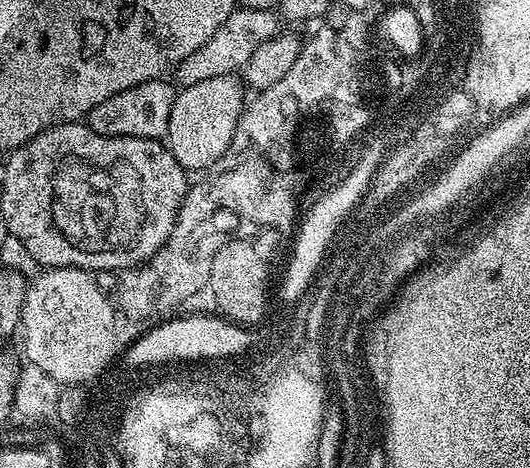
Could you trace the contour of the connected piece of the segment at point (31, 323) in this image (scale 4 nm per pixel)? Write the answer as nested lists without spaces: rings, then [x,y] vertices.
[[[57,266],[39,273],[43,274],[30,279],[23,301],[21,330],[27,333],[23,338],[26,361],[41,368],[46,375],[63,386],[68,386],[70,381],[78,383],[81,378],[99,376],[115,361],[121,350],[119,326],[115,323],[115,310],[110,300],[103,295],[102,288],[86,270],[78,270],[75,266]]]

